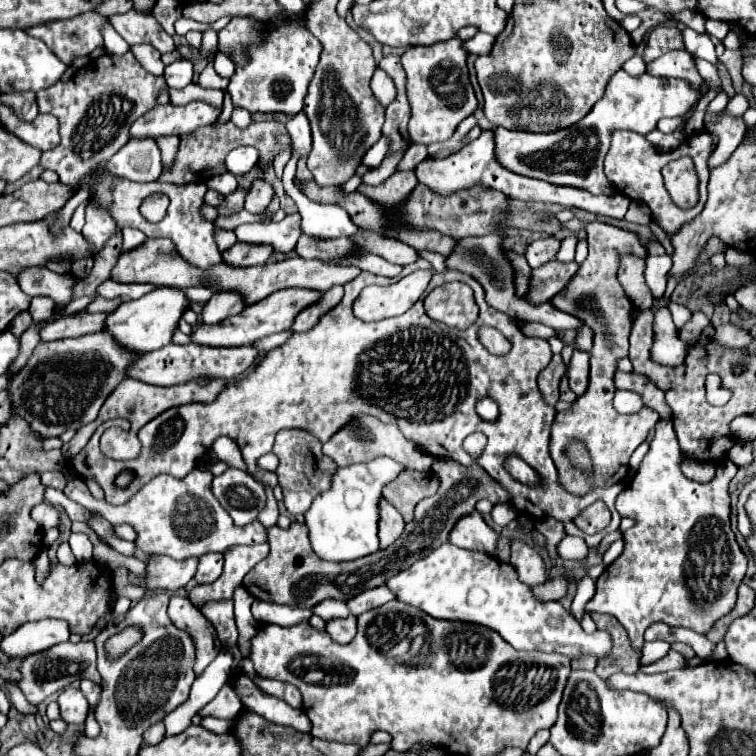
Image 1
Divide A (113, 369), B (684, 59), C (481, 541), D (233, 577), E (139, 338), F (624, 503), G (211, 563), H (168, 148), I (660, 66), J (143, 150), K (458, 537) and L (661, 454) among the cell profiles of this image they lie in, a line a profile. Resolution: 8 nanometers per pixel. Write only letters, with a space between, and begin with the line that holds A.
A
B I
C K
D
E
F L
G
H
J

